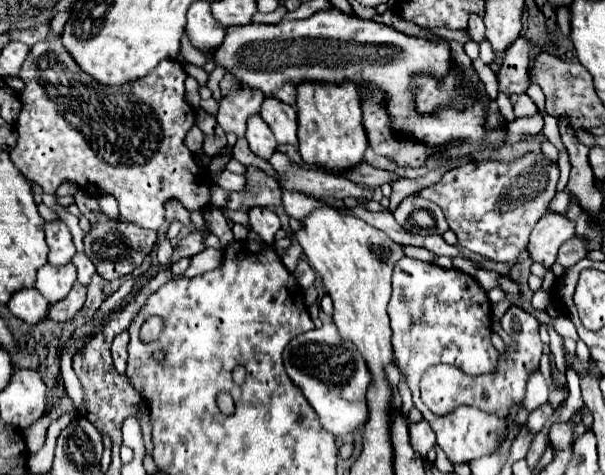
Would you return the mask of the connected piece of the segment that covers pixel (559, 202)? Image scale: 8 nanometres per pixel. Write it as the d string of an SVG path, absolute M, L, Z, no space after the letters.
M559 191L553 201L549 203L549 211L555 211L555 213L567 213L567 205L571 203L571 197L567 191Z

